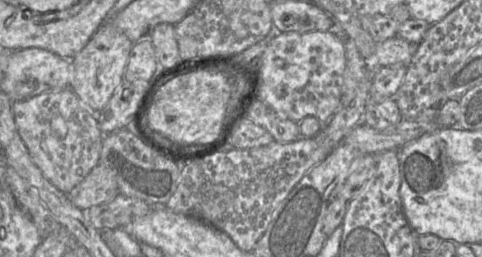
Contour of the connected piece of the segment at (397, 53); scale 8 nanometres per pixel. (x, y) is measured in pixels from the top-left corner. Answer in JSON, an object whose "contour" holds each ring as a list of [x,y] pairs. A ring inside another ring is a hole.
{"contour":[[[398,36],[377,42],[375,53],[366,59],[367,68],[374,73],[381,68],[394,64],[408,66],[416,53],[418,44],[413,44]]]}

